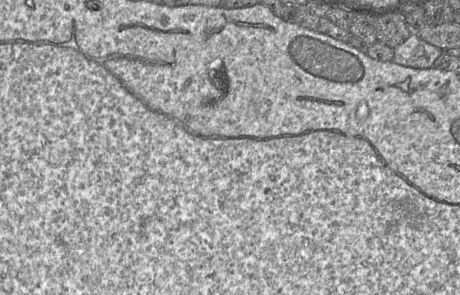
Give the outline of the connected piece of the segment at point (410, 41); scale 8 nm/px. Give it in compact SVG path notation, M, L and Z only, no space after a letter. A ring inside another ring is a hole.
M412 33L408 39L394 48L393 62L402 66L427 69L434 66L443 51Z

